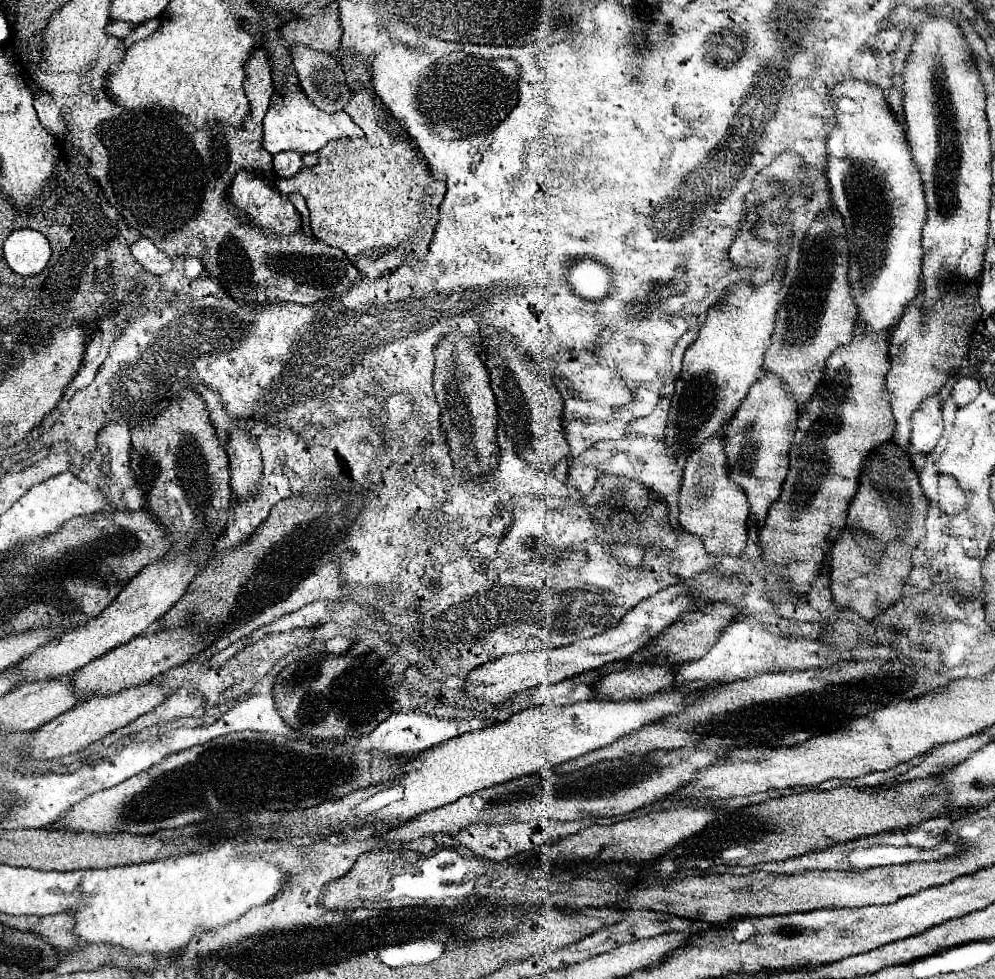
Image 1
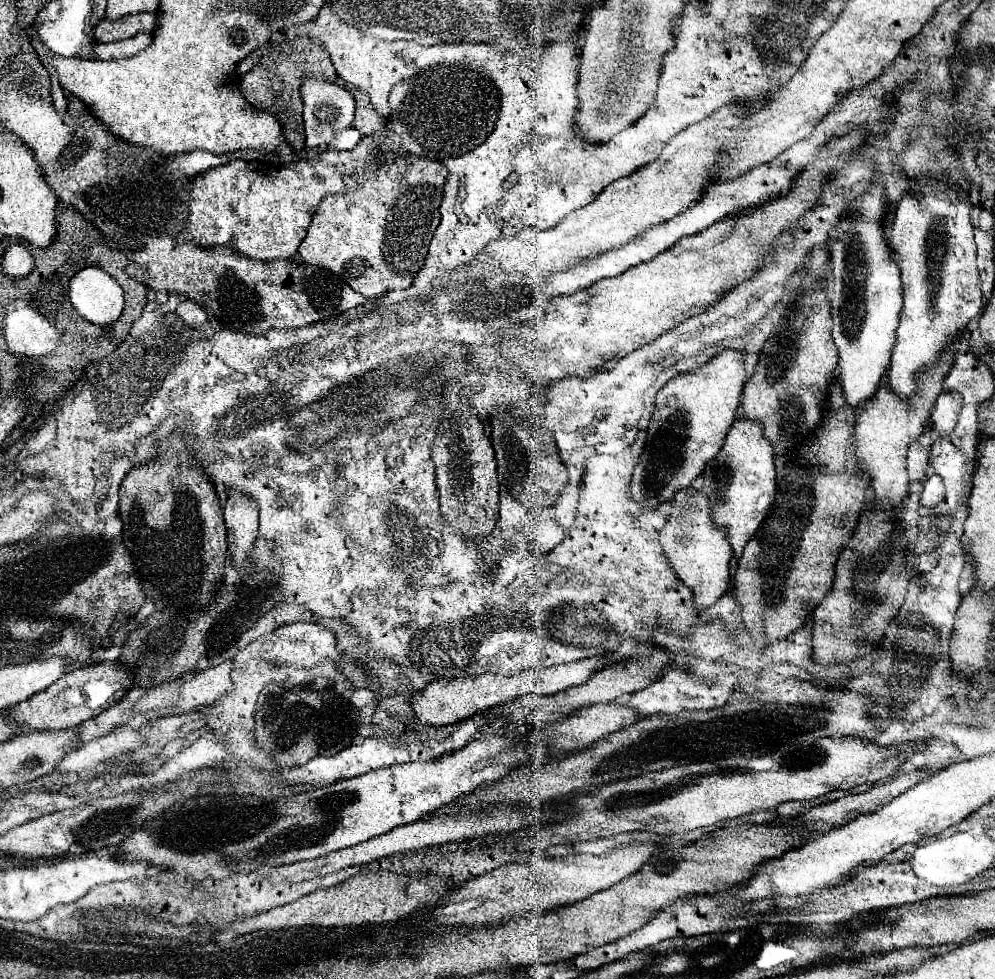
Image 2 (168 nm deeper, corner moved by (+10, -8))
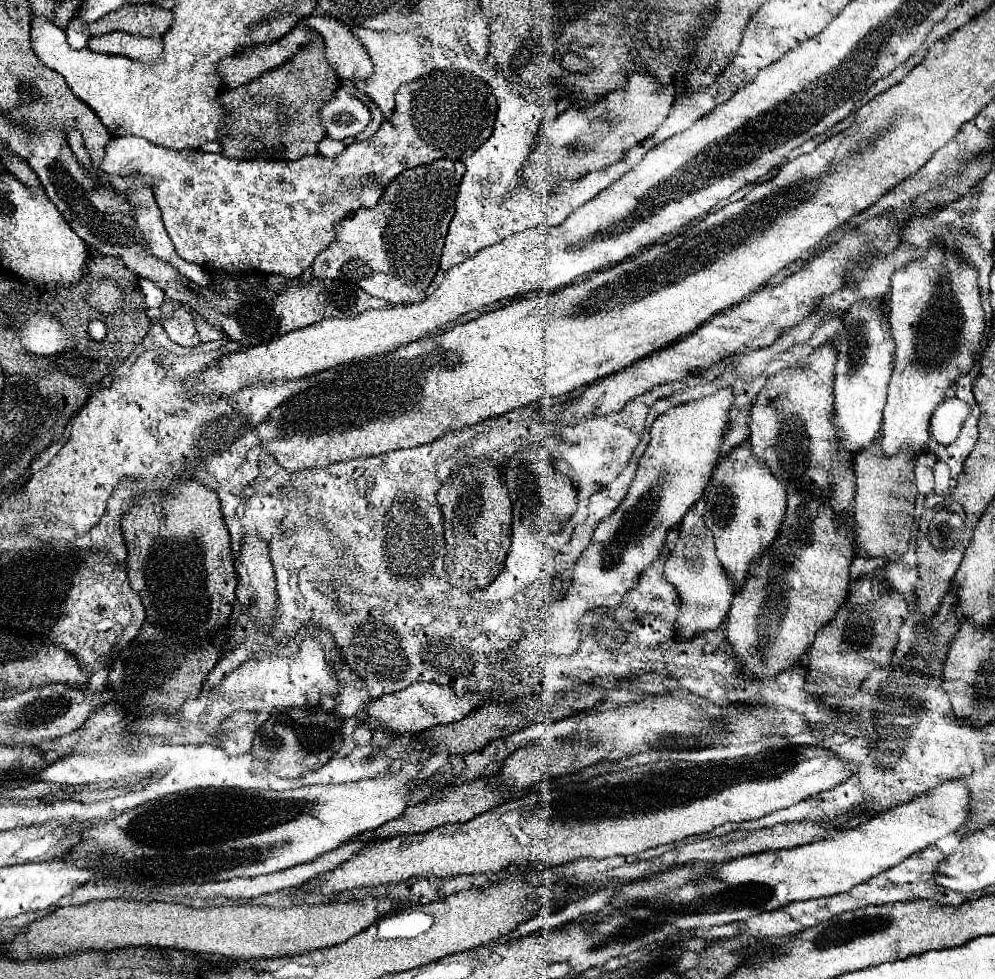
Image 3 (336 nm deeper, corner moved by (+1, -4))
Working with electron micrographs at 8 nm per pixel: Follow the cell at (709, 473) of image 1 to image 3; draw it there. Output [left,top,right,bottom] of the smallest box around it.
[665,510,733,638]

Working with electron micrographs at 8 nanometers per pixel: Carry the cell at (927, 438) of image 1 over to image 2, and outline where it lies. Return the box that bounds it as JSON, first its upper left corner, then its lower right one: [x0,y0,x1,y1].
[906,438,930,482]

